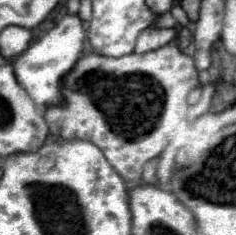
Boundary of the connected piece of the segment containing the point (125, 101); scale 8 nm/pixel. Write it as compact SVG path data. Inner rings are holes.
M177 41L167 43L165 47L157 51L149 51L143 55L131 53L123 57L103 57L97 53L85 55L77 61L75 69L65 77L63 81L63 97L65 97L65 107L49 107L45 111L45 119L49 125L51 135L63 137L63 139L87 139L95 143L109 163L115 167L115 171L129 183L135 185L141 181L141 171L143 165L159 157L161 151L165 149L165 135L167 131L179 123L189 109L187 105L187 95L189 91L199 85L199 71L195 69L195 61L191 55L185 55Z

